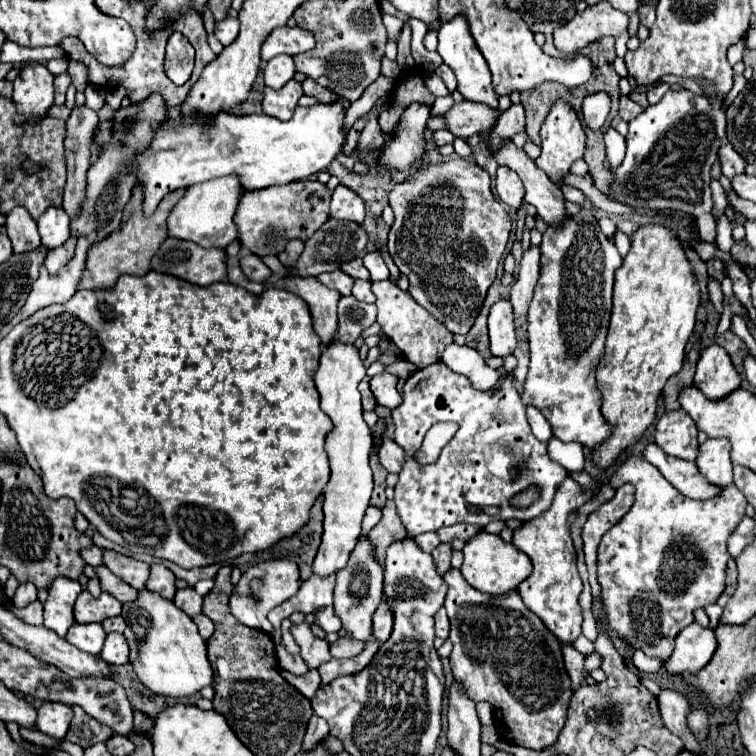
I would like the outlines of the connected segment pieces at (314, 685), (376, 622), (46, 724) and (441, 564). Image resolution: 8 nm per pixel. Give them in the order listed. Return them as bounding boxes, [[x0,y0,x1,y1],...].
[[285,670,321,698],[373,602,393,644],[37,702,73,738],[431,544,451,574]]

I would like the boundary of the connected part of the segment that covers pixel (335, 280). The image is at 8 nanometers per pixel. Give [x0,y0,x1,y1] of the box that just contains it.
[317,270,353,296]

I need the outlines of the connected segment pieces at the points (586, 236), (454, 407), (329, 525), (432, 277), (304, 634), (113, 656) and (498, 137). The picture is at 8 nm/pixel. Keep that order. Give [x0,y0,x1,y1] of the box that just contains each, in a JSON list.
[[523,206,623,448],[391,362,569,536],[313,340,373,576],[389,158,511,334],[291,622,333,668],[99,634,129,664],[489,104,525,150]]

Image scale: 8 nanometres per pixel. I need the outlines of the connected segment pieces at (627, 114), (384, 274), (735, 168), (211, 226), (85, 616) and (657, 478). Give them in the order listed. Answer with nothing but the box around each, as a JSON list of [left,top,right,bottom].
[[619,96,643,122],[363,250,389,282],[719,144,747,180],[167,174,245,248],[75,590,123,624],[597,456,747,660]]

